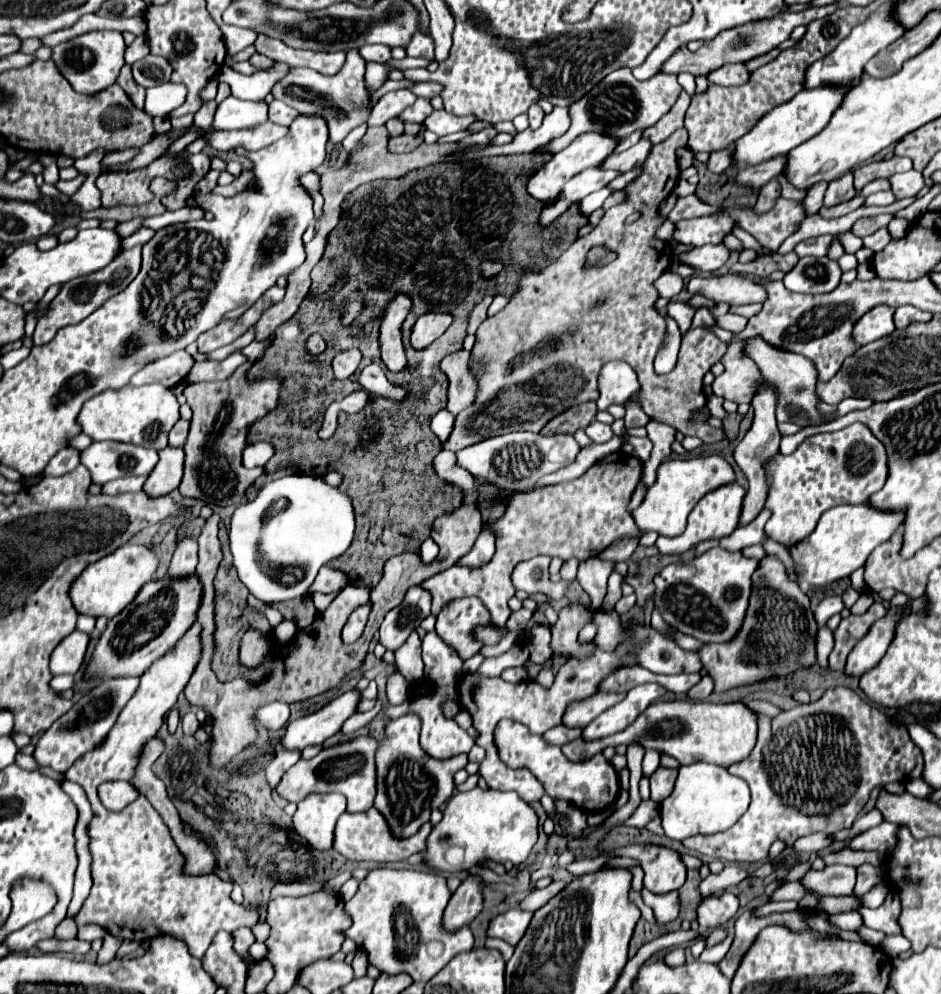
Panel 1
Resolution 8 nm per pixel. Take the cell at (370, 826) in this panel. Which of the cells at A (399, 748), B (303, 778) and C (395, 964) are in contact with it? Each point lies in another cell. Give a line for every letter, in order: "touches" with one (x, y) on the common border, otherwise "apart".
A: touches (391, 827)
B: touches (359, 811)
C: touches (384, 864)

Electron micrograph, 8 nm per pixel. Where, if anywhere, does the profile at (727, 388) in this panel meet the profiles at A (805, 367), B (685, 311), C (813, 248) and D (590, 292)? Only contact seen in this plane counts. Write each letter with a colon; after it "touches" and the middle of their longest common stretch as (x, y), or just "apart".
A: touches (752, 360)
B: apart
C: apart
D: touches (724, 352)

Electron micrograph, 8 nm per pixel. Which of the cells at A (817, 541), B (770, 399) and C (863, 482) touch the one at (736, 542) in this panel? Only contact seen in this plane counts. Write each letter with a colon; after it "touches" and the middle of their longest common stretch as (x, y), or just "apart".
A: apart
B: touches (752, 520)
C: touches (768, 519)

